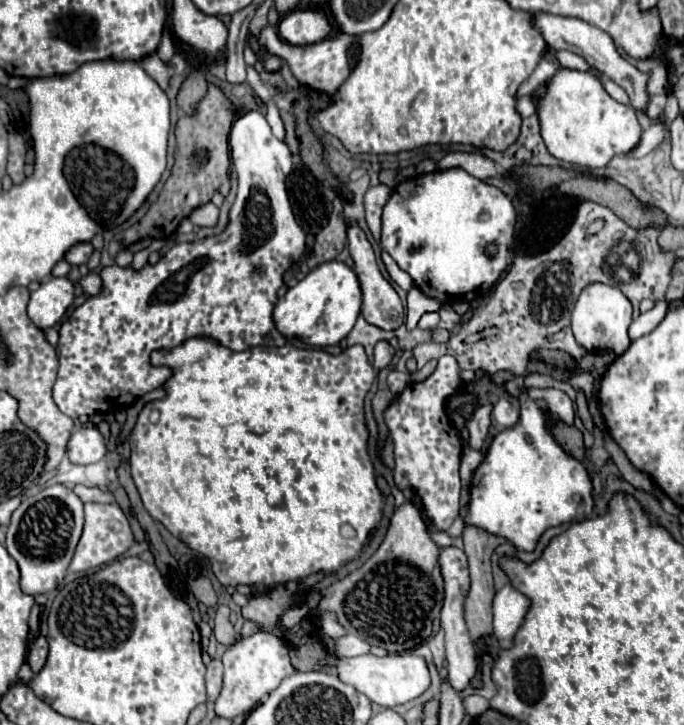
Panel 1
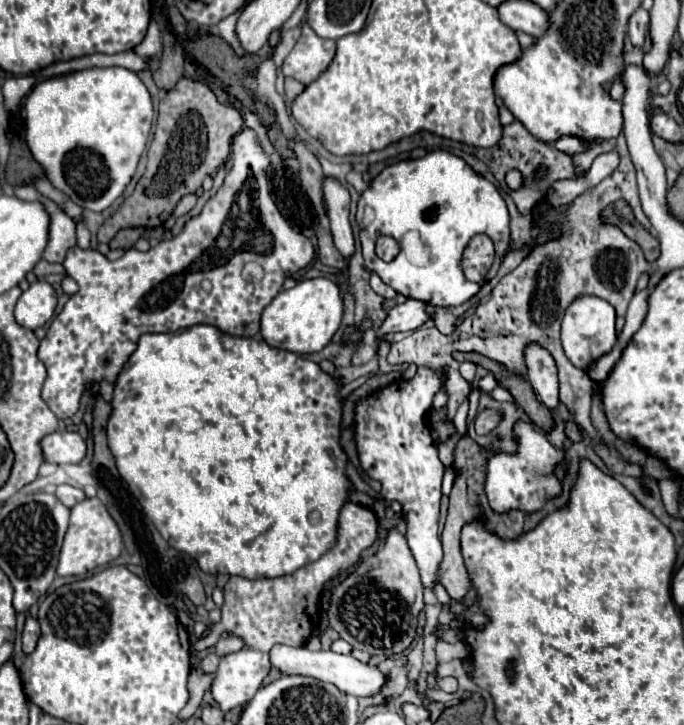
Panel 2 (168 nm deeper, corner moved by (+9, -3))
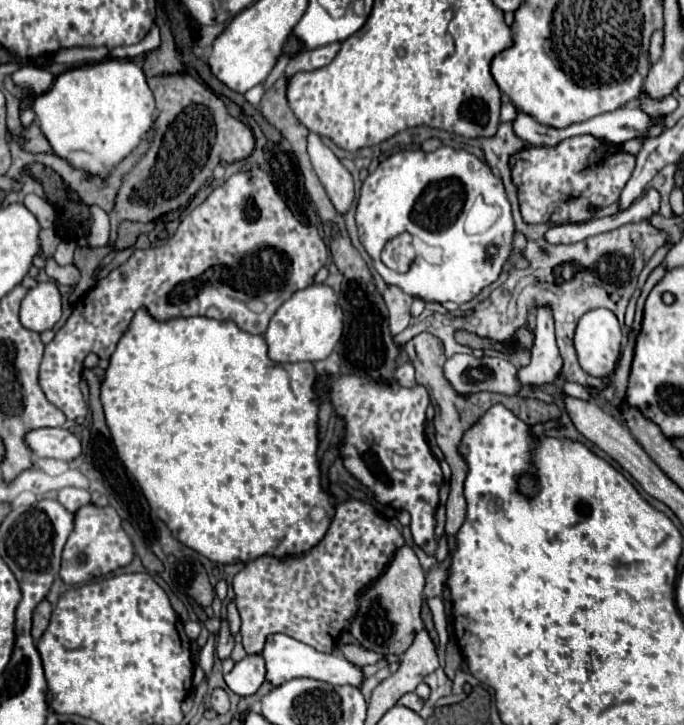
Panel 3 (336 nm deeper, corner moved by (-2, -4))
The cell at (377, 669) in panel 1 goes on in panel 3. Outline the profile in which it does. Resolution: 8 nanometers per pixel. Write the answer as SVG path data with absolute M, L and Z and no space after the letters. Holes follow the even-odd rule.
M269 635L261 655L265 657L265 663L267 663L267 681L271 681L273 685L283 685L295 677L309 677L331 685L351 685L351 687L361 687L365 681L363 669L347 661L341 653L321 653L287 635Z

